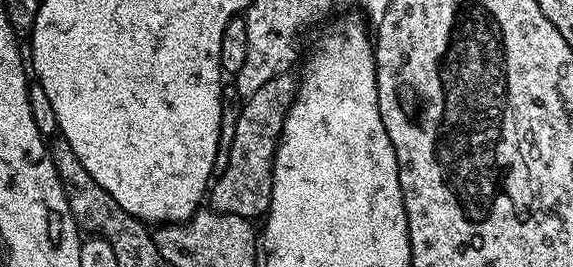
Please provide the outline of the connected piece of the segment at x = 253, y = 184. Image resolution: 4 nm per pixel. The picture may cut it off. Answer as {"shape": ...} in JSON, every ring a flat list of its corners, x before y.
{"shape":[[291,72,274,75,272,79,267,79,258,91,254,91,240,107,238,115,238,127,234,127,234,139,227,142,228,162,219,170,218,176,211,182,210,192,206,201,215,212,229,213,249,219,263,218,267,214,272,202,272,161,276,157,276,146,280,143,280,133,284,130,284,120,290,111,292,101,296,97,298,88,297,78,291,77]]}

